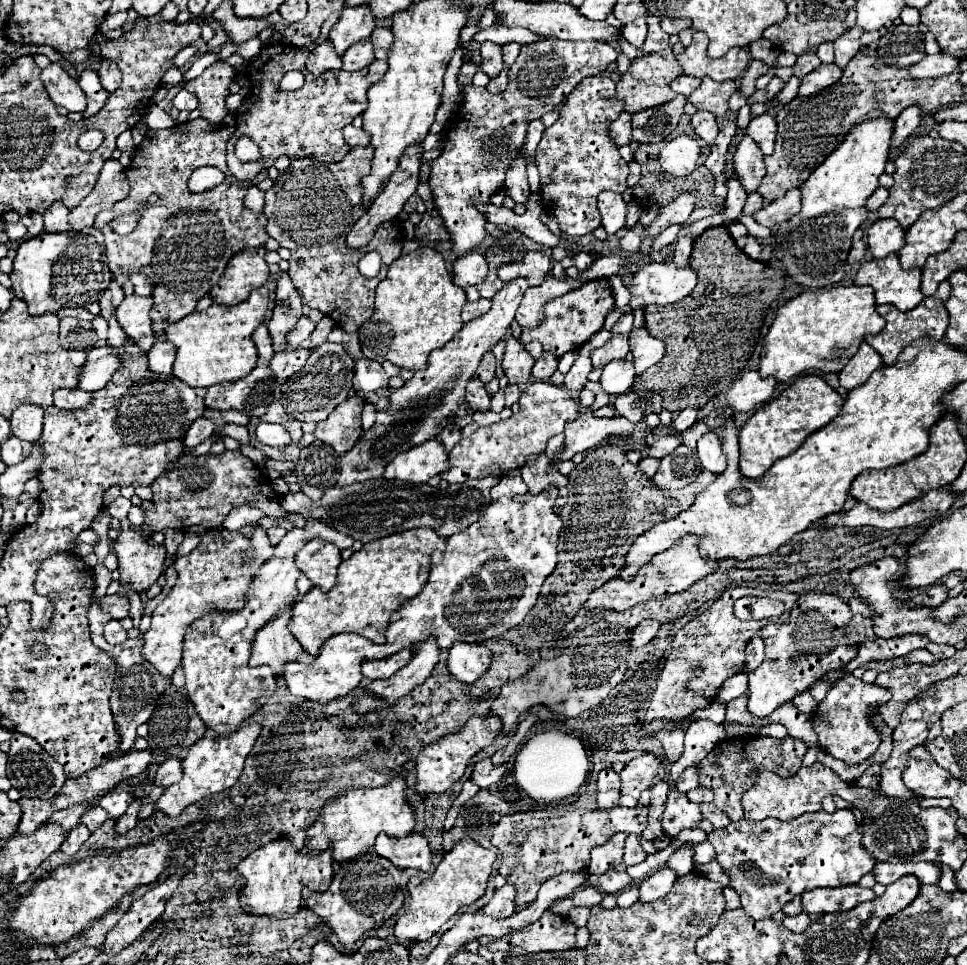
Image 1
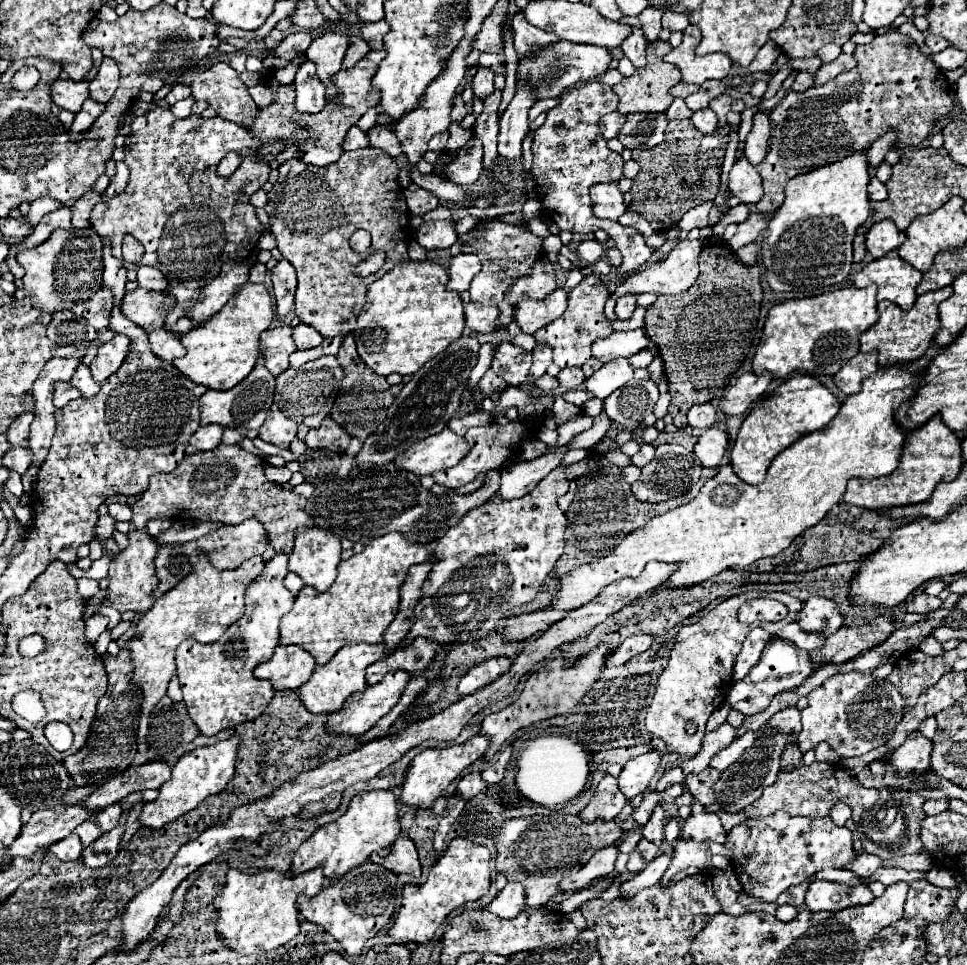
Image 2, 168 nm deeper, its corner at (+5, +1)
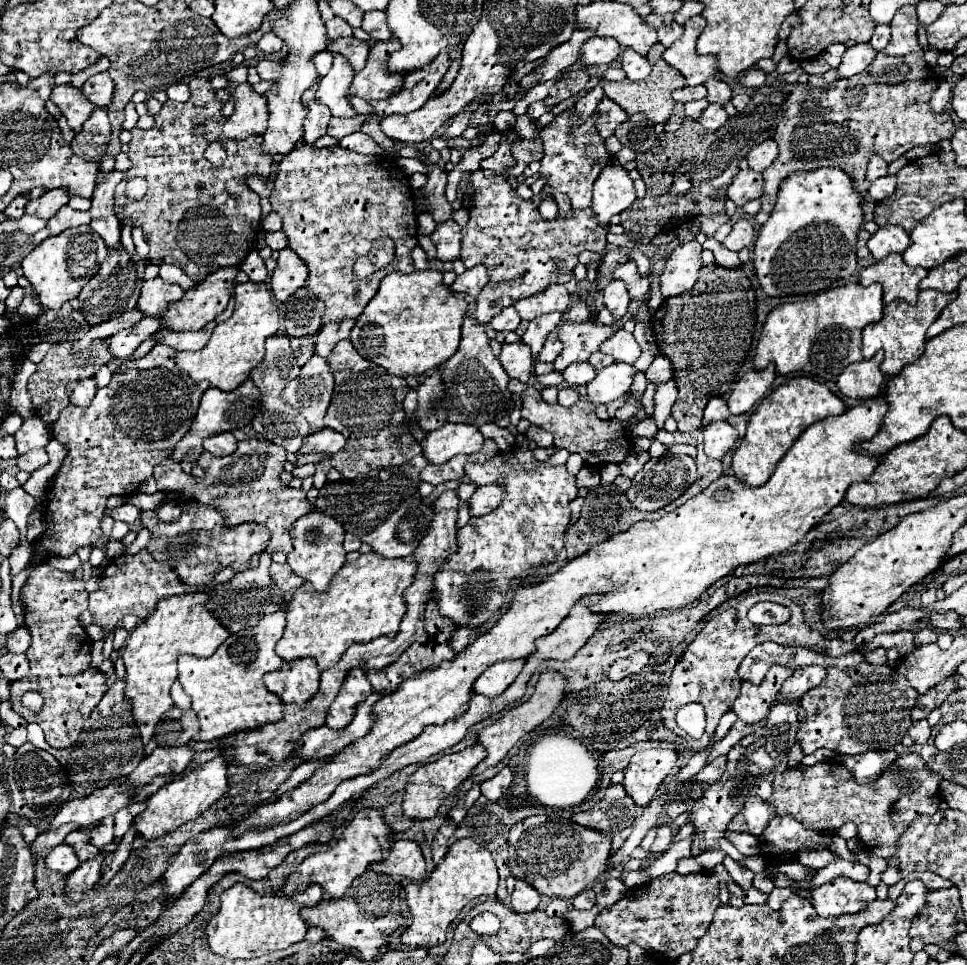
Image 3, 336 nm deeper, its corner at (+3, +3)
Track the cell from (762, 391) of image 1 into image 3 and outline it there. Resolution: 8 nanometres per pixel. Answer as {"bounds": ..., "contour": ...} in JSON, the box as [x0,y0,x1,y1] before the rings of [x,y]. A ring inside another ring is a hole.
{"bounds":[729,365,775,415],"contour":[[[769,365],[763,371],[749,371],[743,375],[743,379],[737,381],[729,395],[729,411],[733,415],[739,413],[747,413],[753,409],[753,405],[757,405],[771,389],[773,379],[775,379],[775,367]]]}

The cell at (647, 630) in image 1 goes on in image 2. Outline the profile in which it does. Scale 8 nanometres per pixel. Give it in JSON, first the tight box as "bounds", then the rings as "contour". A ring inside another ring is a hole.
{"bounds":[605,635,653,667],"contour":[[[633,635],[633,637],[625,639],[625,641],[617,647],[617,651],[613,651],[613,653],[607,657],[605,665],[607,665],[607,667],[619,667],[619,665],[627,663],[631,657],[641,655],[643,651],[647,651],[647,649],[651,647],[651,641],[653,641],[653,637],[647,637],[647,635]]]}

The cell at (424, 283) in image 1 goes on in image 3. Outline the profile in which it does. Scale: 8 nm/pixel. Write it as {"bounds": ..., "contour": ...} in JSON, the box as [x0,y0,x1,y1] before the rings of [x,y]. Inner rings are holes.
{"bounds":[349,269,467,375],"contour":[[[425,269],[409,275],[391,271],[381,279],[377,295],[355,321],[349,339],[361,357],[385,367],[391,375],[421,375],[455,353],[461,341],[465,315],[467,301],[459,299],[447,285],[443,285],[441,271]]]}

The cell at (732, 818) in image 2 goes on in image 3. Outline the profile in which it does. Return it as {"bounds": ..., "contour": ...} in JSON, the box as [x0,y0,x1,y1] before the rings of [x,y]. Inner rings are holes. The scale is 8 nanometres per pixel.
{"bounds":[729,797,775,835],"contour":[[[749,797],[745,801],[743,811],[739,811],[731,819],[729,829],[745,831],[751,835],[761,835],[773,817],[775,817],[775,809],[767,801],[763,801],[759,797]]]}

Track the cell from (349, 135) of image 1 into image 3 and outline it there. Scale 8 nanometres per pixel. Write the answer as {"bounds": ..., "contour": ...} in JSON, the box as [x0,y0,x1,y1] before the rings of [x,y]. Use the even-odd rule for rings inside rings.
{"bounds":[339,131,385,155],"contour":[[[361,131],[343,137],[343,139],[339,141],[339,145],[341,145],[343,149],[351,149],[351,151],[363,153],[363,155],[383,155],[383,153],[385,153],[383,147],[379,147],[369,135],[365,135],[365,133],[361,133]]]}

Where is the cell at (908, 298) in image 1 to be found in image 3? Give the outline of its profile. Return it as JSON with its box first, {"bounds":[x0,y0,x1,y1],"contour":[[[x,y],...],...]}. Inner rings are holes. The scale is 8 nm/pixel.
{"bounds":[859,253,927,305],"contour":[[[891,253],[887,259],[877,261],[861,271],[859,283],[871,285],[881,283],[883,285],[883,303],[891,303],[893,299],[903,299],[911,305],[917,303],[917,285],[927,275],[927,269],[923,267],[909,267],[905,265],[903,257],[899,253]]]}

